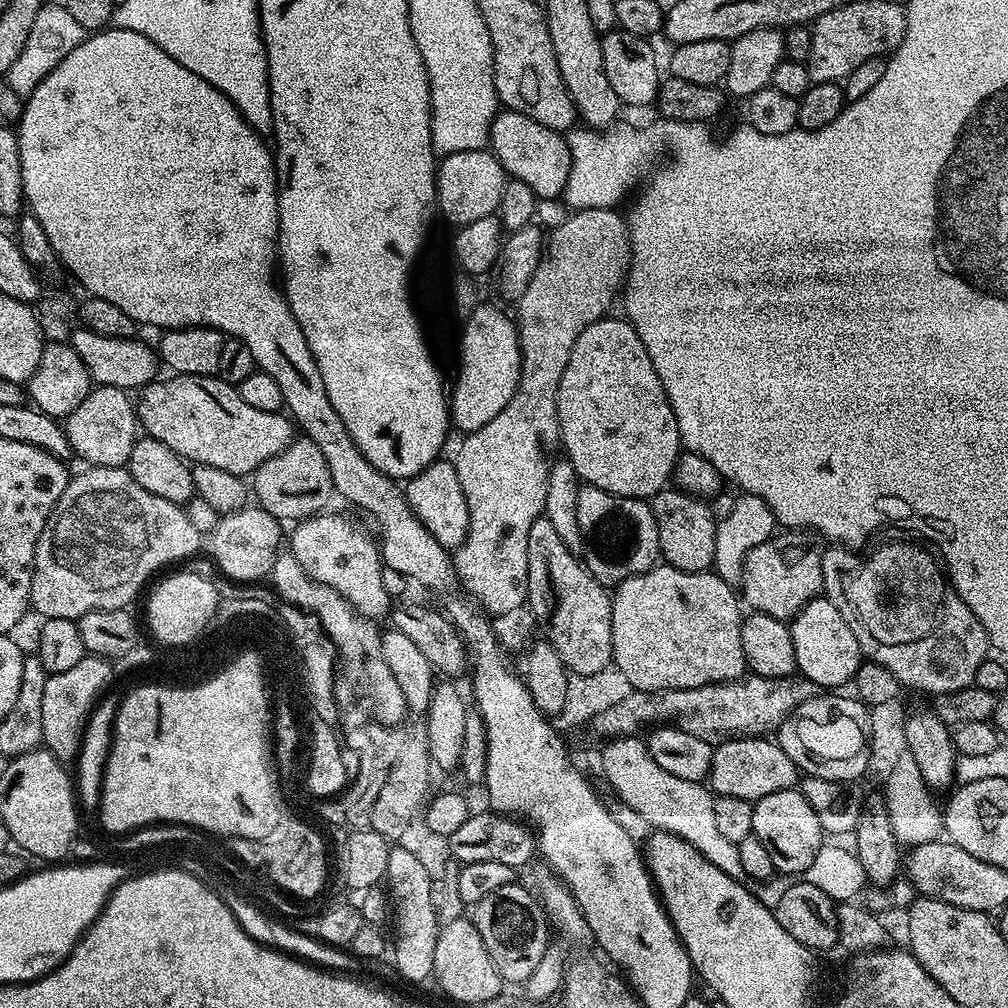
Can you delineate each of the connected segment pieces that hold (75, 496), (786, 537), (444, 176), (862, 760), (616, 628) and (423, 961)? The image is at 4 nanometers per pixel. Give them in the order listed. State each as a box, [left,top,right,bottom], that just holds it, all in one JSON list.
[[30,466,202,620],[738,530,825,622],[436,150,506,226],[778,694,872,782],[611,563,745,692],[386,845,440,982]]

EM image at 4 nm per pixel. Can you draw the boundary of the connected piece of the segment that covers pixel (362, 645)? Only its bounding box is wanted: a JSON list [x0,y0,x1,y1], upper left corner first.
[270,550,409,726]

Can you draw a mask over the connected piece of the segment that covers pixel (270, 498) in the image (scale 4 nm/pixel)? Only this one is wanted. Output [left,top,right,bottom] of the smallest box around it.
[250,438,334,522]

